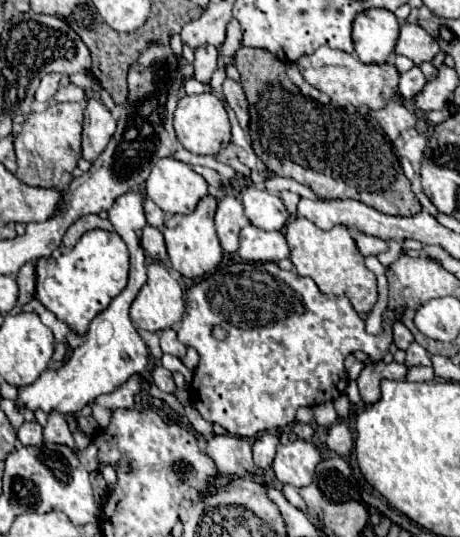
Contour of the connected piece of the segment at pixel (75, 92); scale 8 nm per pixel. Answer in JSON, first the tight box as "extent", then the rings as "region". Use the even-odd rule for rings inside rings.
{"extent":[55,84,85,102],"region":[[[69,84],[69,86],[63,86],[63,88],[57,90],[55,100],[57,102],[83,102],[85,100],[85,90],[81,86]]]}

